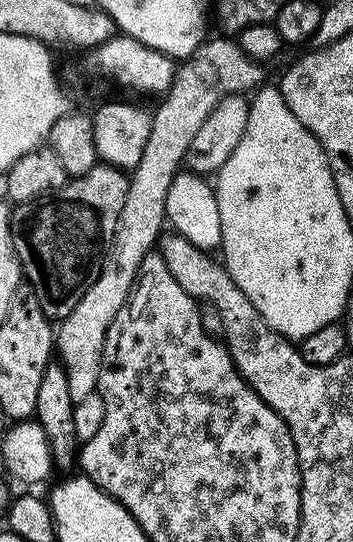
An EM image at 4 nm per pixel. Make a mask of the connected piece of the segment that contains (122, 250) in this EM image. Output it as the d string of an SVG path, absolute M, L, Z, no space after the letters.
M227 36L218 37L208 37L188 58L178 63L171 86L158 99L159 107L154 107L151 115L149 140L145 143L141 164L130 171L129 192L125 196L121 216L117 216L115 239L103 260L101 272L88 285L81 300L77 300L77 308L73 308L73 312L58 323L57 358L67 370L69 396L76 404L82 404L90 394L96 393L109 324L113 324L117 312L121 312L126 304L139 274L141 260L156 249L164 233L166 196L171 182L184 165L193 136L197 136L201 124L205 124L205 116L217 108L221 99L230 94L246 95L264 81L264 67L254 62L240 48L238 41Z

